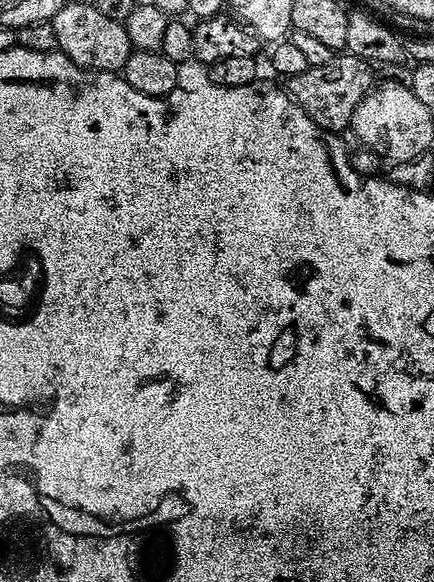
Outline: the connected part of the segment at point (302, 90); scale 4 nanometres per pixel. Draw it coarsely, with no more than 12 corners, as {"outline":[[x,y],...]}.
{"outline":[[351,54],[287,77],[286,91],[337,134],[374,88],[373,65]]}

